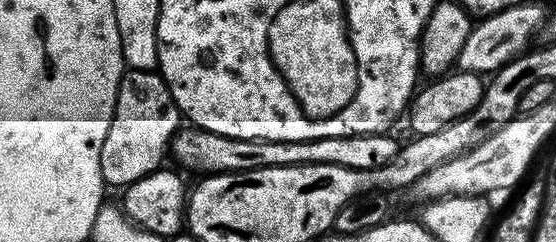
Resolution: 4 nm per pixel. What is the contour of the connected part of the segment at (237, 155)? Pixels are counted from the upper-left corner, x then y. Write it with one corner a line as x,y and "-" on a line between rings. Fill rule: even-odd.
193,126
175,132
172,156
197,174
247,172
253,168
275,168
285,164
322,164
320,140
240,140
236,136
224,136
218,130
205,132
203,128

